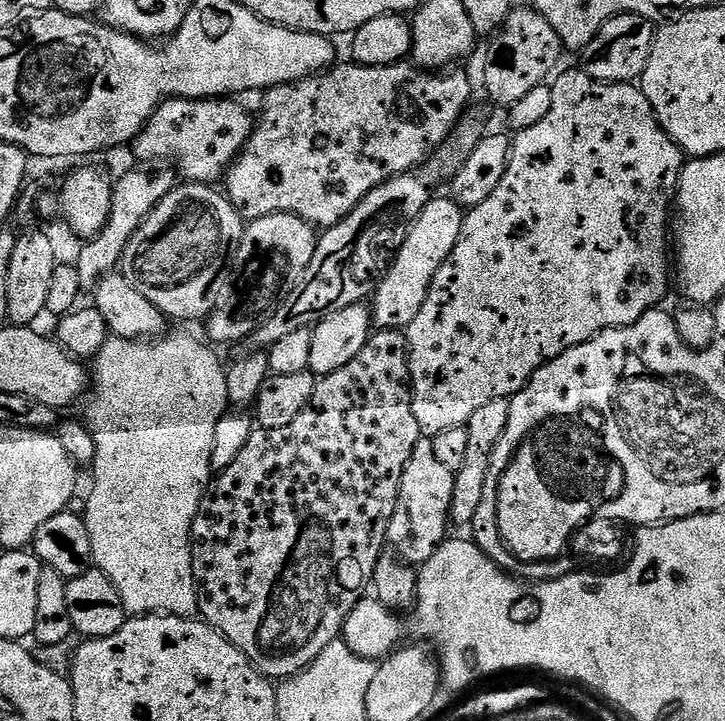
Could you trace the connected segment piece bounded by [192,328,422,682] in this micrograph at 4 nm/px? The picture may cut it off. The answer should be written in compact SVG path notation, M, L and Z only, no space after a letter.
M381 328L373 331L366 346L362 346L362 350L358 350L357 356L346 362L342 370L334 370L334 374L326 374L317 379L310 402L302 410L302 414L298 414L298 418L290 422L290 426L257 427L250 434L250 442L246 442L246 446L238 453L238 458L234 458L234 462L230 462L230 466L226 466L226 470L209 483L192 523L192 569L203 596L198 604L198 612L205 624L218 629L230 643L238 646L238 650L246 654L248 661L269 680L283 682L289 676L297 676L303 668L316 661L318 654L322 654L322 650L326 650L330 642L341 639L346 618L354 610L354 606L365 599L374 570L380 557L385 555L388 527L390 518L394 518L394 506L398 506L402 474L420 439L422 433L418 418L414 418L412 405L407 335L398 328Z

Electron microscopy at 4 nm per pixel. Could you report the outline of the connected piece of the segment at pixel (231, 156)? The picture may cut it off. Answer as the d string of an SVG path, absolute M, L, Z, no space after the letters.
M232 98L165 100L136 137L134 148L148 156L180 156L180 172L193 184L215 185L252 137L254 116Z

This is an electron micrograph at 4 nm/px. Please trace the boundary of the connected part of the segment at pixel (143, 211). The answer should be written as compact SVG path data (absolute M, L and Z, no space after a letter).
M128 172L112 186L112 205L110 206L110 218L106 226L97 236L85 239L80 248L80 286L84 290L95 289L96 285L104 279L106 274L117 271L120 256L126 250L126 246L132 242L134 234L141 228L144 221L153 215L160 199L170 190L160 176L151 176L148 172Z

